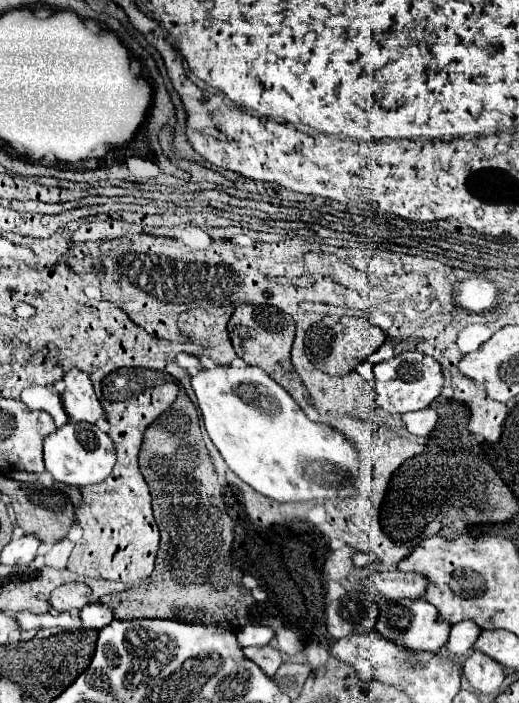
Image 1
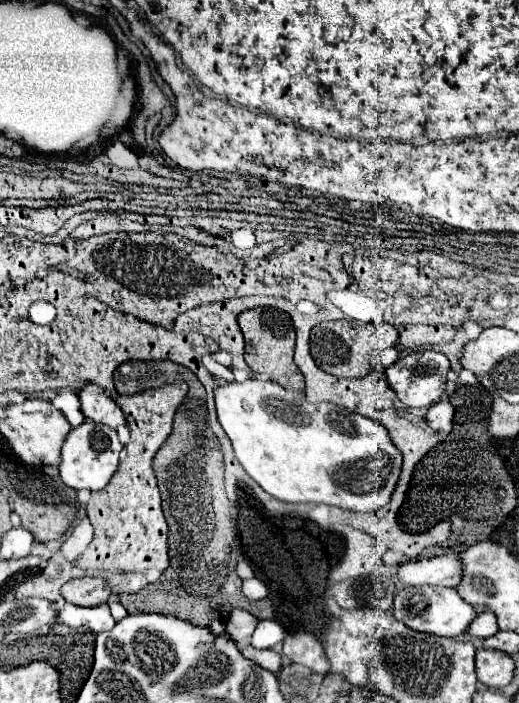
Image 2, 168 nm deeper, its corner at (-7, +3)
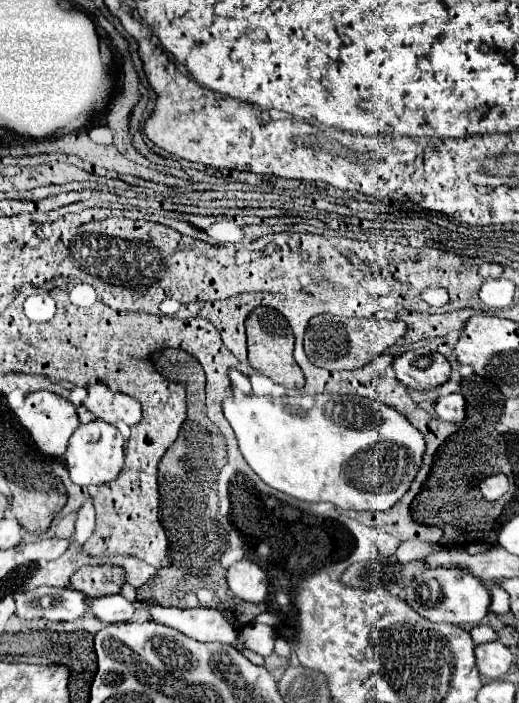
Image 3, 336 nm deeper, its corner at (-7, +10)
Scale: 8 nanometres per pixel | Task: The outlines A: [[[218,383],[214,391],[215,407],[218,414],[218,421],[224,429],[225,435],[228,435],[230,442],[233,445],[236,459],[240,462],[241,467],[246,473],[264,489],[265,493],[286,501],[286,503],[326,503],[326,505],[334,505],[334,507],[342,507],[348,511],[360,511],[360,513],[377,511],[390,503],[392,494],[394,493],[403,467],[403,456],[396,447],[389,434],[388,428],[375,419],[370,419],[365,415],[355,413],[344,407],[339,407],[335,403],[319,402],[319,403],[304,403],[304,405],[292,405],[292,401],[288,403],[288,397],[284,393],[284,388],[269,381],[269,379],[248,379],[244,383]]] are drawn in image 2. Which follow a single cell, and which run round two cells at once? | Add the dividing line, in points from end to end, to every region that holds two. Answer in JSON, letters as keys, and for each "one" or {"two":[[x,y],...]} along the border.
{"A":"one"}

